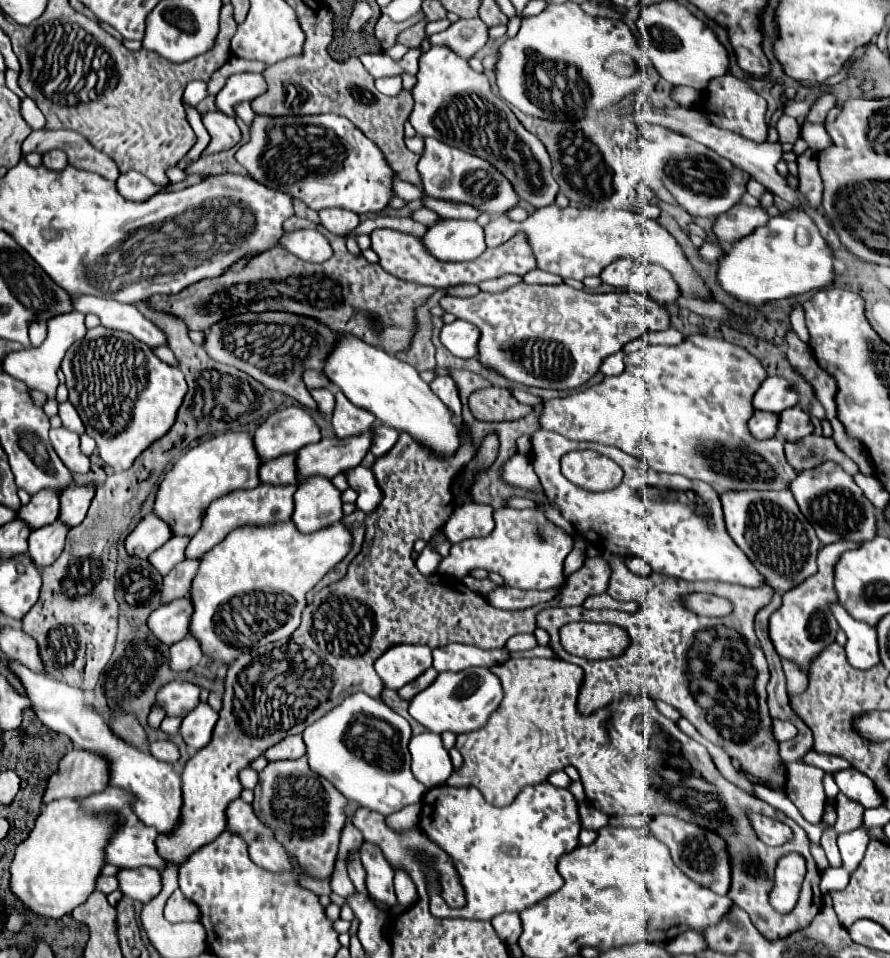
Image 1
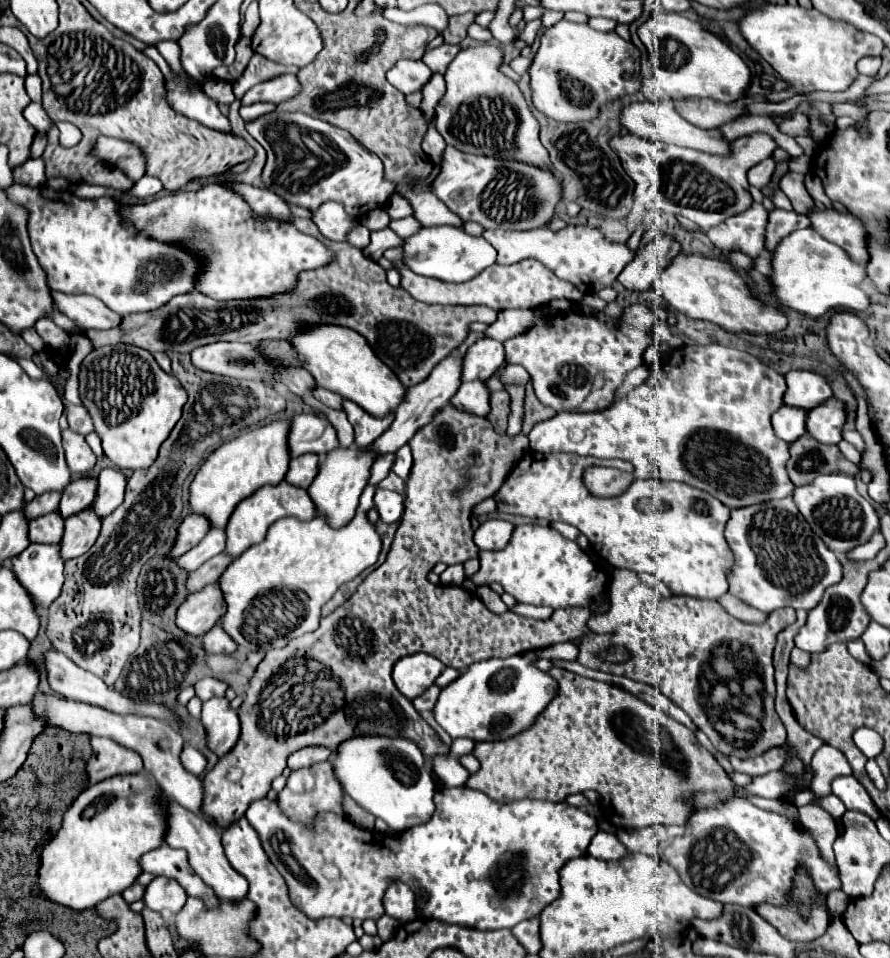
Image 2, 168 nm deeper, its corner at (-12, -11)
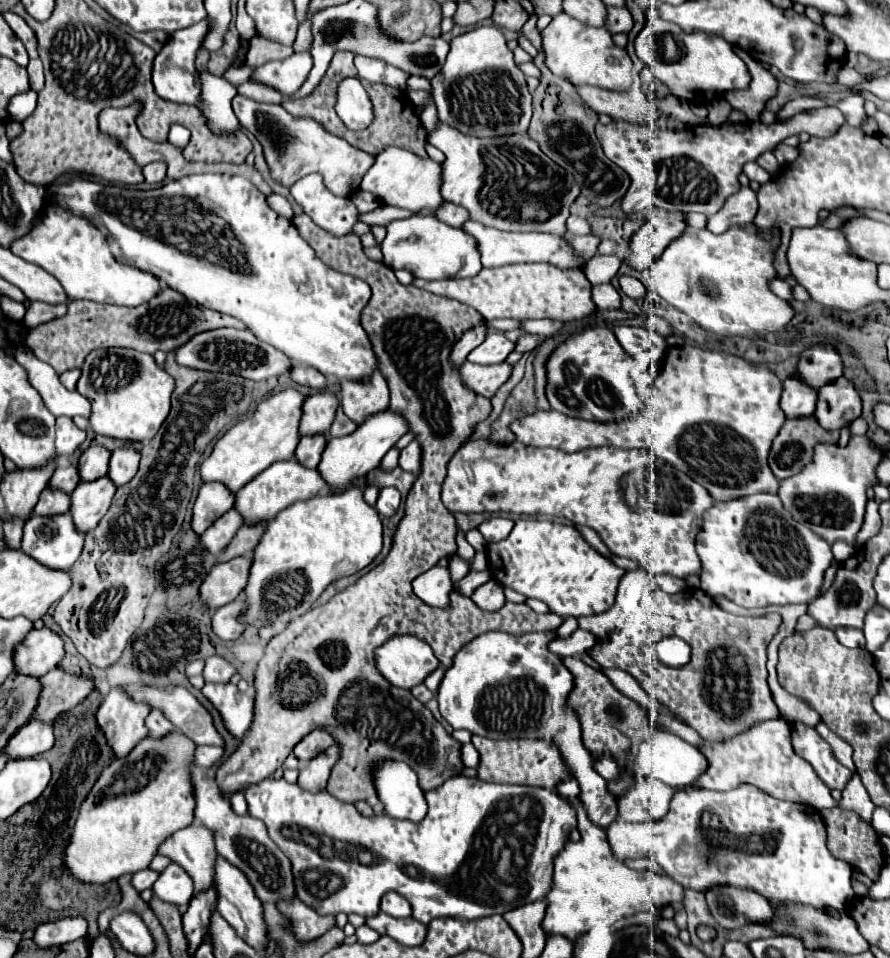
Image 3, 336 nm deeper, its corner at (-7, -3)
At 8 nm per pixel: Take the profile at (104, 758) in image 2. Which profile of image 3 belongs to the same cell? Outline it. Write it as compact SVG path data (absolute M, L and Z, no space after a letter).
M112 687L104 697L96 717L116 757L128 755L146 735L144 719L148 713L150 707L130 699L122 687Z

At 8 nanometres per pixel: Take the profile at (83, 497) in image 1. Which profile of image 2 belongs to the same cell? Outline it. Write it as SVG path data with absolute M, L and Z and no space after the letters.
M117 469L101 471L101 475L97 479L97 497L95 497L95 503L91 505L95 515L99 515L103 519L103 517L111 515L123 503L125 481L127 481L127 477Z

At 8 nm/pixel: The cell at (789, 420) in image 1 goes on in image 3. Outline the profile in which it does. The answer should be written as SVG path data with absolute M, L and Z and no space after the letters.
M838 377L818 389L816 419L824 429L842 429L858 419L862 413L862 399L852 379Z

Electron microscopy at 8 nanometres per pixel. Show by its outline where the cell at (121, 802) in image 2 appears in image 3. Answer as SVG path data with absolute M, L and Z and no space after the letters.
M172 731L162 739L142 739L130 755L116 759L108 765L98 783L92 787L90 795L84 799L80 807L78 821L74 825L70 843L66 847L66 867L68 871L88 883L108 883L126 873L136 873L146 869L152 857L158 853L158 847L178 829L192 825L194 821L194 785L190 779L190 767L194 765L194 747L198 747L192 739L186 739L180 731Z

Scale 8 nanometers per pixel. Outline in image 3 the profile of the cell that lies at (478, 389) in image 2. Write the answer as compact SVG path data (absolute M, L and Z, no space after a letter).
M464 361L462 365L462 379L464 385L472 391L492 397L512 375L514 365L500 363L500 365L476 365L470 361Z

